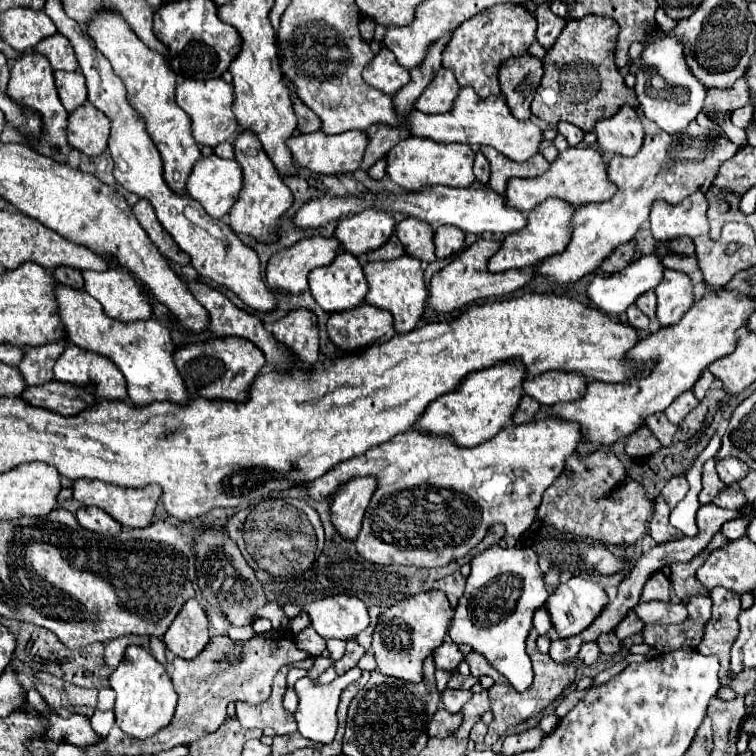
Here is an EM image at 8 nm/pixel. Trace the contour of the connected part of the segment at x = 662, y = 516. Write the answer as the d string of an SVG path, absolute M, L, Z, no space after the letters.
M657 496L657 500L655 500L655 514L653 514L653 520L649 522L649 534L653 536L653 540L657 544L683 538L683 532L679 532L677 528L673 528L669 524L669 514L671 514L671 508L663 500L663 496Z

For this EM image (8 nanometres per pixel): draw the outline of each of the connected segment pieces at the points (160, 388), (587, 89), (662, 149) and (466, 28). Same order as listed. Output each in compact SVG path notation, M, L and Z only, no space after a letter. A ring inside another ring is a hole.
M61 284L57 286L57 302L61 306L61 320L69 332L69 342L83 350L97 352L117 364L127 380L129 398L135 406L143 408L153 402L165 400L179 406L185 406L189 402L189 392L173 362L173 352L177 350L177 346L167 324L161 324L161 320L157 318L133 324L109 320L109 316L105 316L101 304L93 296L89 296L85 290L73 292L73 288L65 288Z
M589 16L581 20L569 20L557 42L545 54L545 74L531 104L531 112L553 126L565 120L579 126L583 132L591 132L597 120L613 116L621 104L629 102L629 106L635 106L637 100L633 90L625 88L623 76L613 64L617 34L619 26L613 18ZM545 88L557 94L557 102L543 102L541 92Z
M691 122L691 130L681 134L655 132L645 136L641 152L633 158L615 154L609 160L609 178L617 184L617 194L611 200L579 206L573 214L573 236L565 252L555 254L541 264L537 264L539 274L547 276L553 284L577 282L583 276L591 274L605 256L611 254L619 244L633 240L639 226L649 218L651 204L659 198L669 204L679 204L693 192L707 192L713 184L723 162L733 158L739 150L725 134L713 136L711 130L701 128L697 122ZM669 144L669 160L667 160Z
M501 4L493 6L489 12L479 12L477 16L463 22L451 36L443 50L443 66L451 68L459 86L471 86L481 98L491 94L501 94L497 70L509 56L519 56L529 50L535 42L535 16L521 4Z

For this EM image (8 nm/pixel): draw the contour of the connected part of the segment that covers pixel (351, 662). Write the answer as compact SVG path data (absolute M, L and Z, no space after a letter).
M349 640L349 642L347 642L347 650L345 650L345 656L335 662L337 674L341 676L341 674L345 674L347 670L351 670L353 666L357 666L357 662L359 662L359 658L361 658L363 654L365 654L365 648L359 646L357 640Z

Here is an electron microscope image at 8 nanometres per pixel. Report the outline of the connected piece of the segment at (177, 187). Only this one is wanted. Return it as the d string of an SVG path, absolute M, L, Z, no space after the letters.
M97 12L97 16L93 16L93 20L91 20L91 24L87 24L87 34L93 36L97 50L101 50L101 54L111 62L115 74L123 80L127 94L129 94L129 102L133 106L137 106L137 110L145 118L147 134L155 142L155 146L161 154L161 160L163 160L163 178L165 178L167 186L175 194L185 196L187 194L185 182L193 170L193 164L201 158L201 152L199 152L197 142L191 136L189 118L185 116L185 112L181 112L181 108L177 108L177 102L173 100L173 92L177 86L175 74L167 66L165 58L161 54L157 54L155 50L147 48L135 36L135 32L129 28L129 24L125 24L123 18L117 16L115 12L111 12L111 14Z

